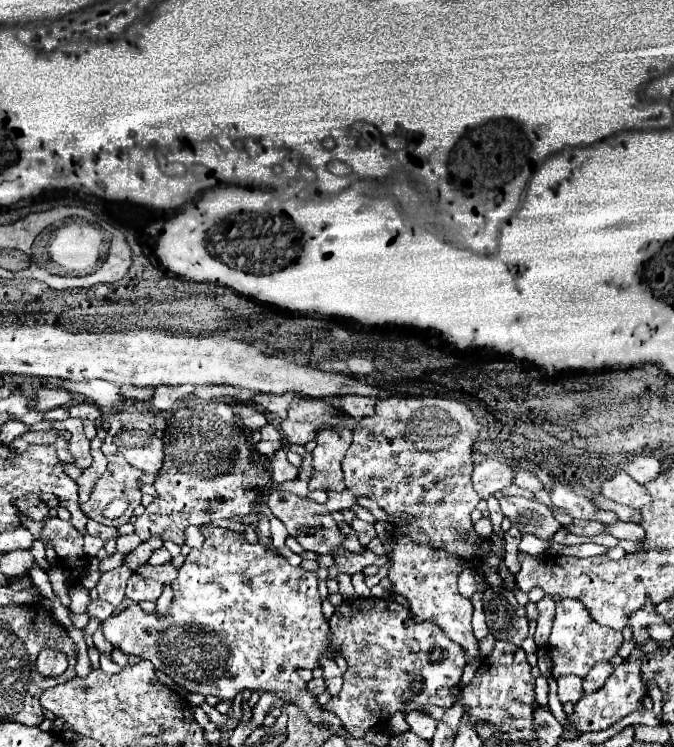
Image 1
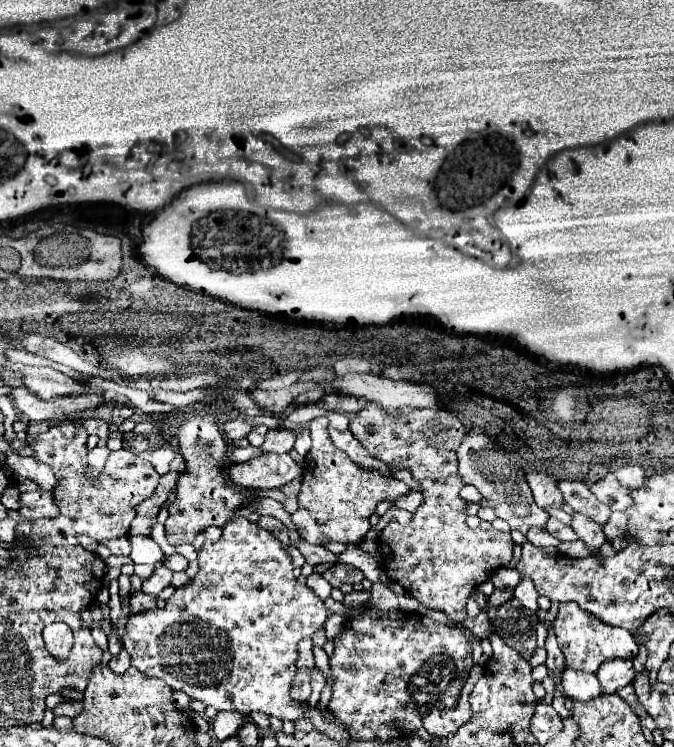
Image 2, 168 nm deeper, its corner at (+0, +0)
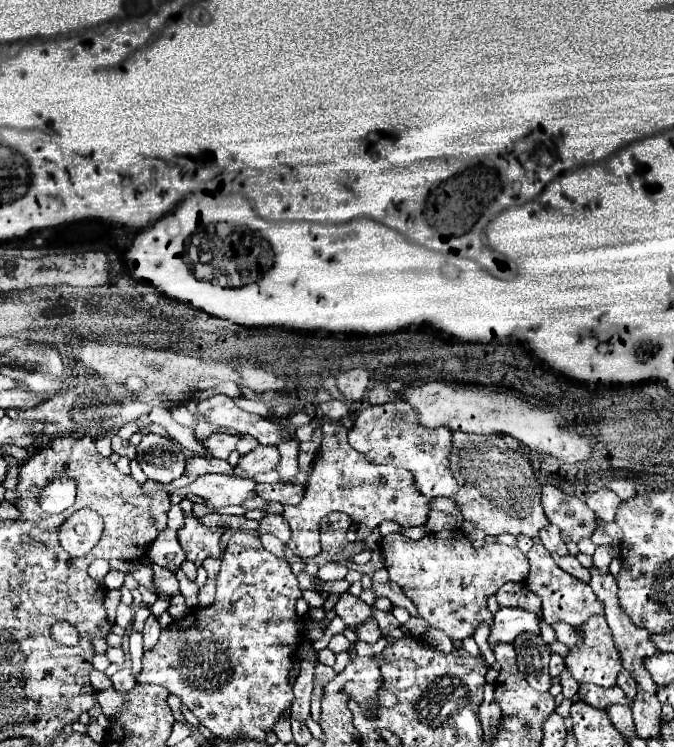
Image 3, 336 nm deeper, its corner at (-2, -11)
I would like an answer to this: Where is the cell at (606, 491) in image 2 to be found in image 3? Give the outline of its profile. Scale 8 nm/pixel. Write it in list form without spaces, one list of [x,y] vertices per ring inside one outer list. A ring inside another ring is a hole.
[[[598,489],[596,493],[592,493],[588,497],[586,503],[596,513],[598,519],[602,519],[602,521],[614,521],[618,505],[620,505],[620,499],[610,489]]]

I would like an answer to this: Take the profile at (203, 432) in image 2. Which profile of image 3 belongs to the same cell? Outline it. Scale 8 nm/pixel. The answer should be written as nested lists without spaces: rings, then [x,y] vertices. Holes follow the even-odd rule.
[[[184,515],[184,525],[178,529],[178,541],[186,553],[186,559],[200,563],[208,555],[220,557],[220,539],[222,531],[202,525],[202,521],[194,515]]]

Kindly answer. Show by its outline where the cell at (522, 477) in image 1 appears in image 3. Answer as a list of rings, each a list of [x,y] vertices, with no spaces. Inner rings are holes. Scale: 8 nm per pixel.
[[[552,485],[542,487],[542,509],[548,521],[558,525],[560,531],[570,535],[576,543],[582,537],[590,537],[596,527],[596,515],[584,501],[574,495],[566,495]]]

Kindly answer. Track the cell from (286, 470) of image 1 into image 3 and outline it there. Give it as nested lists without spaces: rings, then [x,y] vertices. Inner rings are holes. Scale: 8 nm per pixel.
[[[200,475],[194,483],[172,495],[172,503],[180,503],[188,493],[206,499],[210,505],[242,505],[246,499],[254,499],[254,479],[236,475]]]

